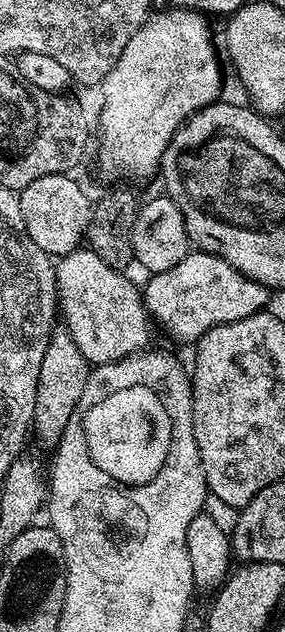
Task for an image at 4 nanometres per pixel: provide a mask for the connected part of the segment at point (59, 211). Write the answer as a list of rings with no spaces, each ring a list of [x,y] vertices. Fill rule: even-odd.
[[[69,174],[40,177],[40,181],[32,181],[32,185],[22,188],[18,195],[25,238],[53,257],[79,250],[90,224],[92,199],[86,196],[85,189],[76,180],[70,178],[74,177]]]

